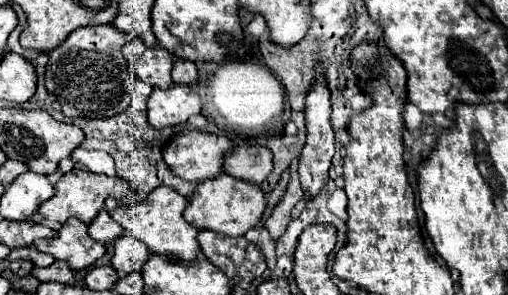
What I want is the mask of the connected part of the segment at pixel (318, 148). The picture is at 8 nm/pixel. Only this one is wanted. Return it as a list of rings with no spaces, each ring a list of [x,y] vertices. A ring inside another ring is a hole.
[[[316,79],[308,99],[306,99],[306,129],[308,129],[308,137],[306,137],[306,145],[302,149],[300,155],[300,167],[298,167],[298,175],[300,175],[300,185],[302,191],[312,199],[320,193],[320,189],[326,185],[328,181],[328,169],[332,163],[332,155],[334,155],[334,133],[330,127],[330,115],[332,115],[332,107],[330,107],[330,91],[324,85],[324,79]]]

